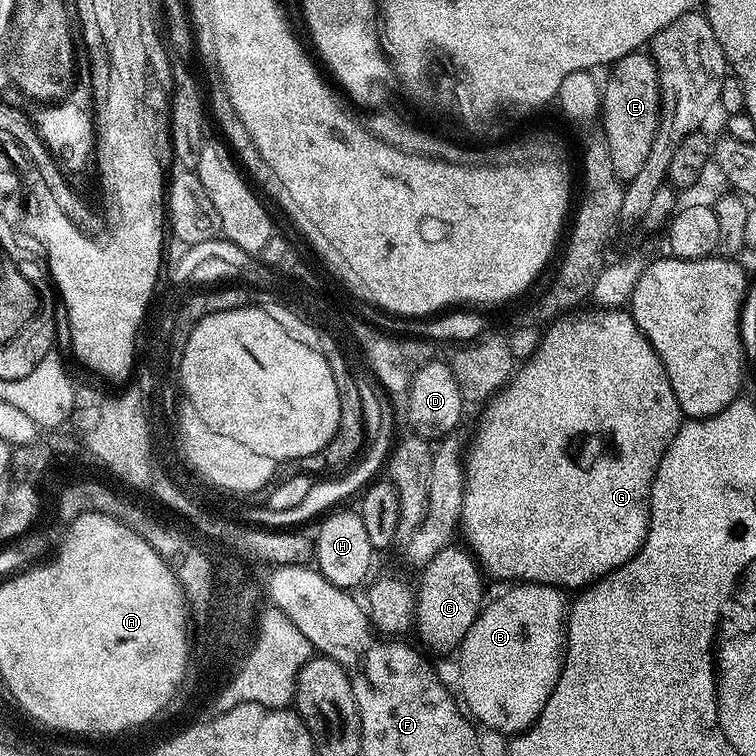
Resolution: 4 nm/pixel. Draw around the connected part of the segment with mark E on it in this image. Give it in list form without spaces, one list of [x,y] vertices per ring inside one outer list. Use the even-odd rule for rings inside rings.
[[[647,51],[631,52],[607,69],[608,77],[602,80],[600,103],[607,108],[609,140],[613,160],[629,180],[642,170],[654,143],[660,124],[661,90],[659,70]]]

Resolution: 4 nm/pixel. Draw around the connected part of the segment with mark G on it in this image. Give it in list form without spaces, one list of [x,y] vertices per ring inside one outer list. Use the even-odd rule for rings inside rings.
[[[600,310],[597,316],[584,316],[581,320],[561,318],[543,333],[535,354],[523,365],[524,368],[513,375],[510,383],[495,397],[492,420],[480,428],[476,442],[466,452],[466,475],[464,478],[464,501],[462,502],[462,532],[468,535],[467,545],[474,553],[481,569],[500,580],[527,582],[530,584],[555,585],[560,590],[566,588],[583,589],[609,576],[616,568],[621,568],[644,545],[648,536],[650,519],[650,497],[652,483],[662,454],[672,441],[672,435],[682,423],[681,410],[676,405],[670,378],[658,358],[652,343],[638,330],[631,311]]]

